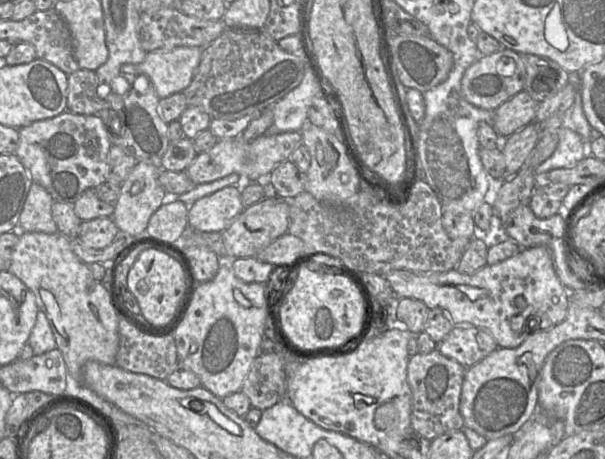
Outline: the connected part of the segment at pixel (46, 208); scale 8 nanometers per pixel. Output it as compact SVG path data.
M33 182L20 214L18 229L47 234L58 232L52 216L53 202L51 194L39 183Z

